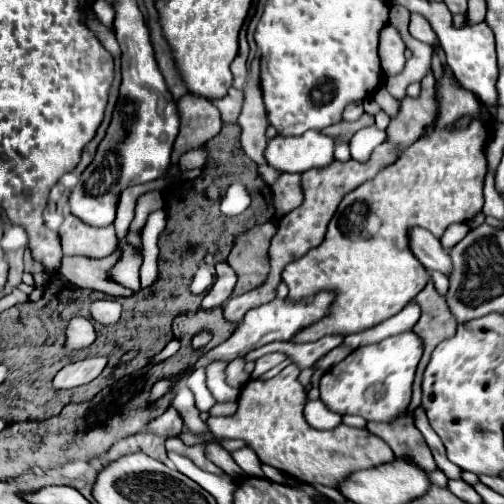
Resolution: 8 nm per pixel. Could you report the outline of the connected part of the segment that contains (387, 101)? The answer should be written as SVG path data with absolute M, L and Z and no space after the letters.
M378 88L374 100L376 100L376 104L378 104L384 112L388 112L388 116L394 116L394 114L398 112L400 102L398 102L396 98L392 98L392 96L386 92L386 88Z

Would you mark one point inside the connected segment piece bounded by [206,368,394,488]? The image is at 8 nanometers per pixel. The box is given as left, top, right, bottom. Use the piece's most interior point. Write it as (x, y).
(270, 419)

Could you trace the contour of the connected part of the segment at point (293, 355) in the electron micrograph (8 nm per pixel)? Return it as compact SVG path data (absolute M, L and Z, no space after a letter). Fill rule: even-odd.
M324 336L316 342L306 344L292 344L292 342L272 342L256 350L250 351L244 356L246 362L256 361L260 356L271 352L286 352L286 355L298 365L300 370L312 367L324 354L330 352L334 346L342 344L342 336Z

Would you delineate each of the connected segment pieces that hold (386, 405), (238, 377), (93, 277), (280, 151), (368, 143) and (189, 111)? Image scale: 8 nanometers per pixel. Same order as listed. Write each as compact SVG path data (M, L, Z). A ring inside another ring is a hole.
M414 332L390 336L378 344L354 350L340 364L330 368L320 380L322 402L338 414L358 414L374 422L392 422L408 412L412 400L412 382L422 358L422 340Z
M236 358L226 366L226 376L228 376L228 384L234 388L240 388L240 384L250 380L250 376L244 372L244 360L242 358Z
M118 250L102 260L92 260L84 256L64 256L58 272L66 276L70 284L76 284L78 288L90 288L100 290L108 296L120 298L120 296L132 296L133 291L129 288L122 288L114 282L109 275L110 266L114 266L118 258Z
M310 130L294 138L272 138L264 156L268 160L268 166L280 172L302 174L310 168L330 166L334 162L334 146L336 142L332 138Z
M368 126L368 128L362 128L358 130L352 140L350 140L350 152L352 152L352 158L364 162L370 158L370 152L378 146L378 144L384 144L386 142L386 132L384 130L378 130L376 126Z
M186 94L178 100L176 106L180 114L180 132L172 146L174 164L182 154L200 148L220 132L220 112L212 102Z

